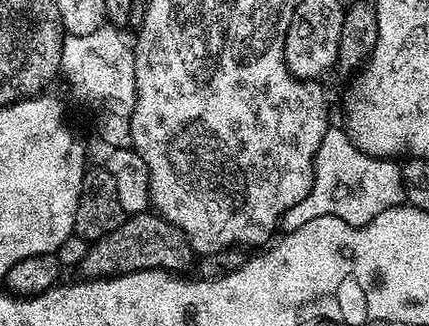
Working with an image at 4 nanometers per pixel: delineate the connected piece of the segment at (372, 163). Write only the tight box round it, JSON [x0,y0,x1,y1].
[281,126,404,232]

